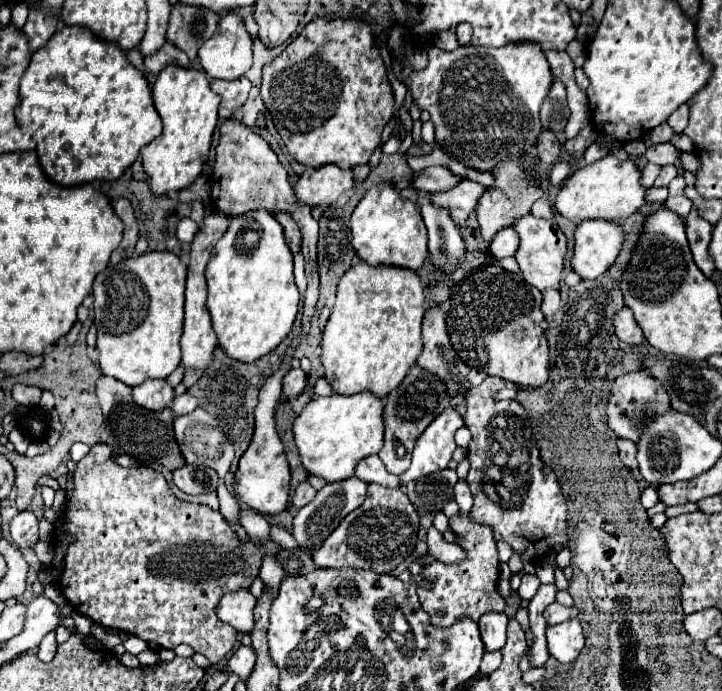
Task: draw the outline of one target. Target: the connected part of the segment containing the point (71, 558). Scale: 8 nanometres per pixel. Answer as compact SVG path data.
M95 444L89 454L79 460L73 474L75 490L67 498L63 512L67 532L75 542L65 550L65 566L59 586L67 604L95 624L135 634L161 648L173 650L179 644L189 644L195 652L207 656L211 664L217 664L237 644L235 630L219 622L215 614L219 600L227 592L249 588L259 576L265 556L275 556L289 576L297 576L303 566L297 556L281 554L279 544L271 536L263 540L263 544L255 544L251 538L239 540L221 512L203 504L177 500L171 494L165 476L151 466L117 466L107 444Z

